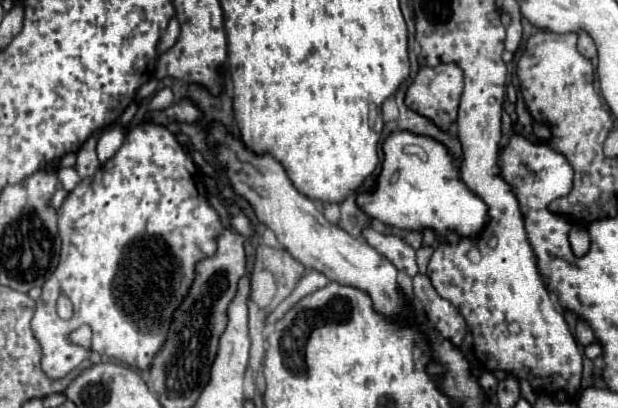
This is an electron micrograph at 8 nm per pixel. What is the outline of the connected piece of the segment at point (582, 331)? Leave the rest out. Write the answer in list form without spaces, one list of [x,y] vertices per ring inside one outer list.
[[[580,320],[580,322],[576,324],[576,340],[578,340],[582,346],[588,346],[588,344],[594,342],[594,334],[592,334],[590,326],[588,326],[584,320]]]

